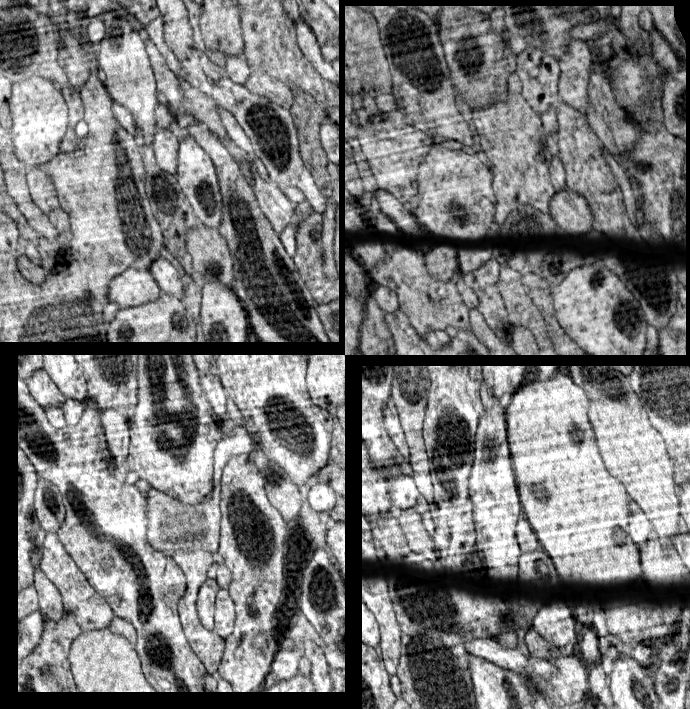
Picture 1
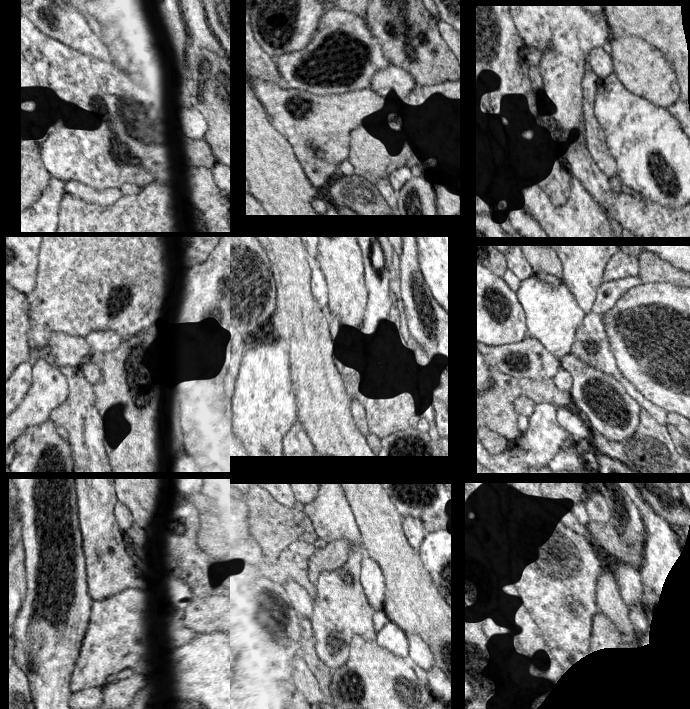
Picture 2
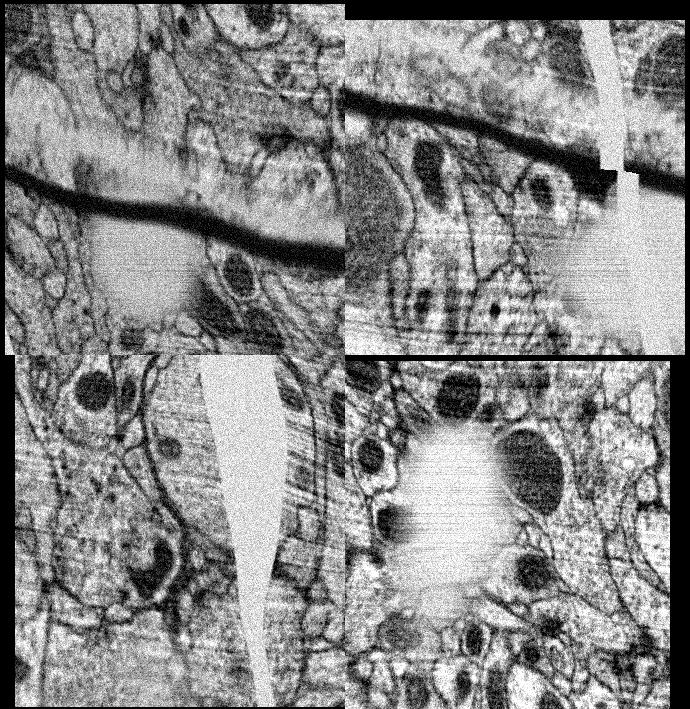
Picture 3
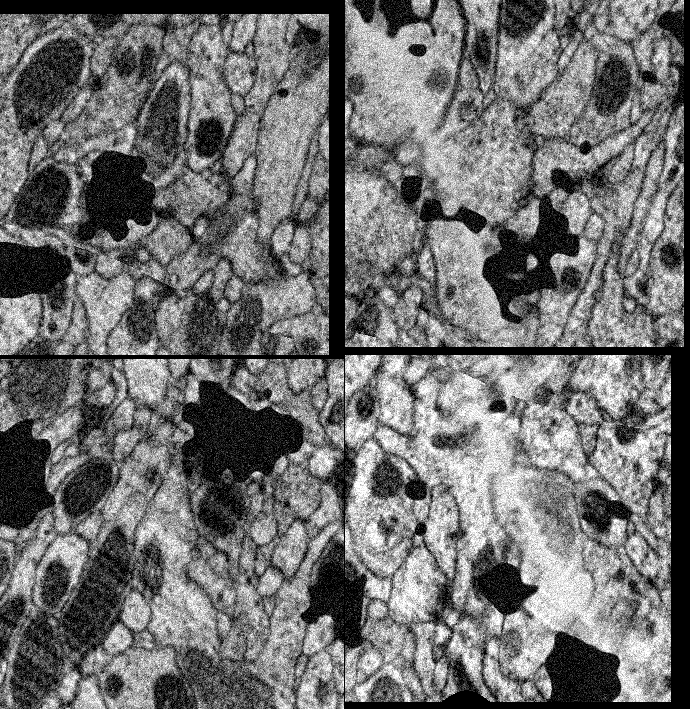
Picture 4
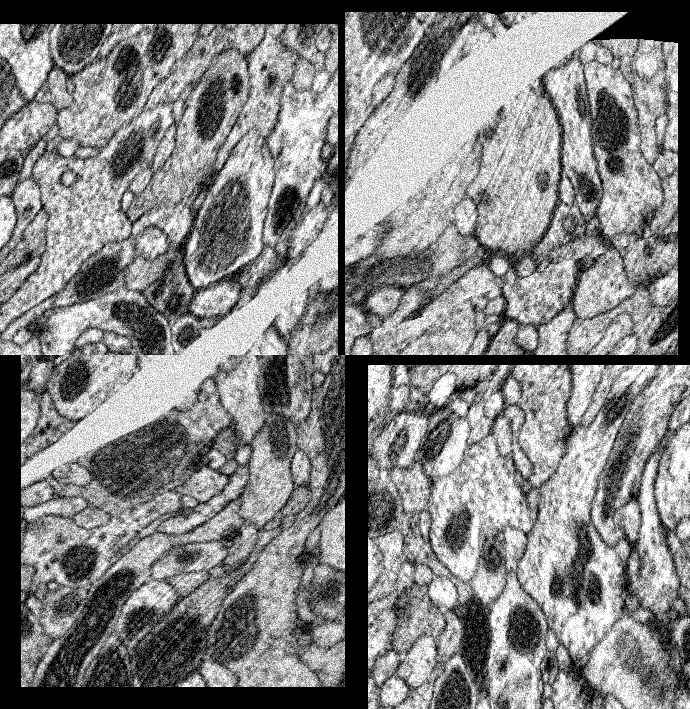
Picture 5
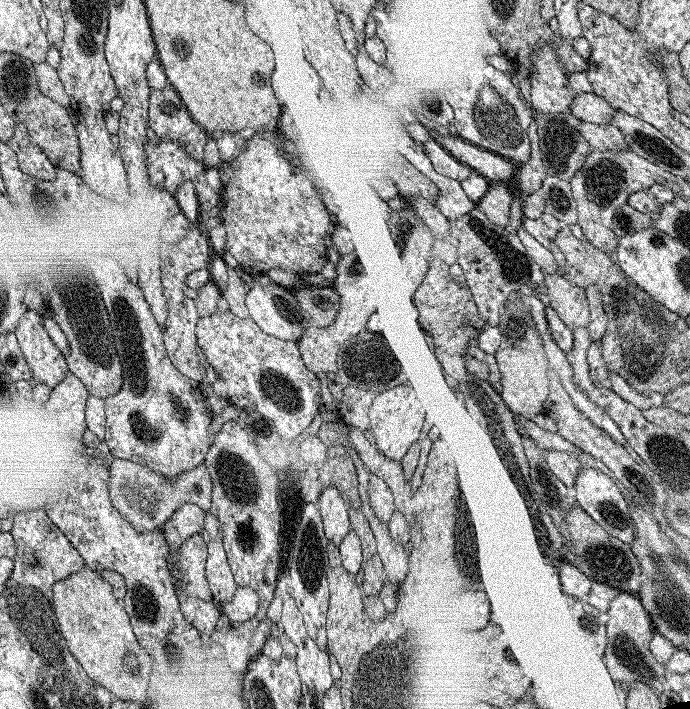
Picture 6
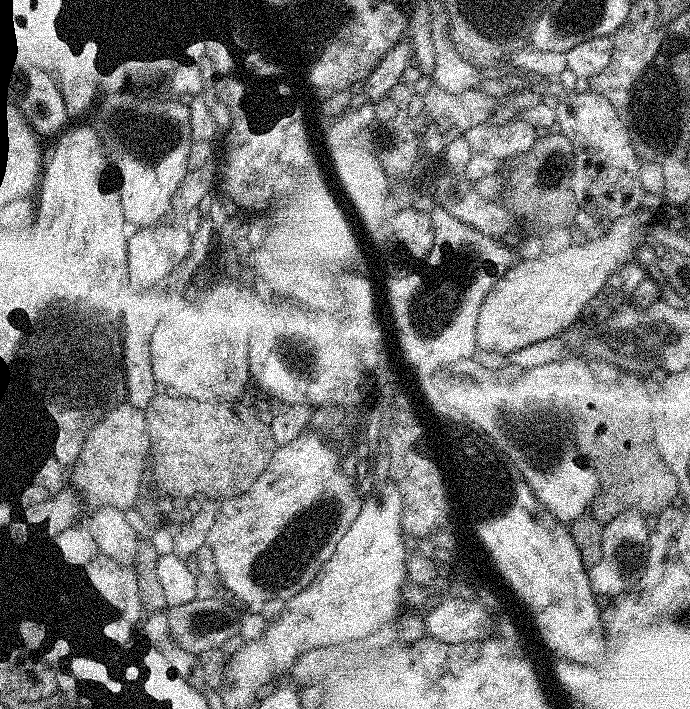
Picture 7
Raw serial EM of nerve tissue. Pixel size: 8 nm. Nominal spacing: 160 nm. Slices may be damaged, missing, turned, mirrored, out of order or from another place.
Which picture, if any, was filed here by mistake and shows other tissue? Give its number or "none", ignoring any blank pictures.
7

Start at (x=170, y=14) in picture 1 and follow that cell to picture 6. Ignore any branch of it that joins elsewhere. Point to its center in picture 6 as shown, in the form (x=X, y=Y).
(x=571, y=301)

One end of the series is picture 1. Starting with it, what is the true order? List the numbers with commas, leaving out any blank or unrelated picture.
1, 6, 5, 4, 3, 2

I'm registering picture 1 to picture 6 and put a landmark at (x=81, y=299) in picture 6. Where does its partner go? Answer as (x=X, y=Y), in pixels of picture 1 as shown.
(x=442, y=701)

